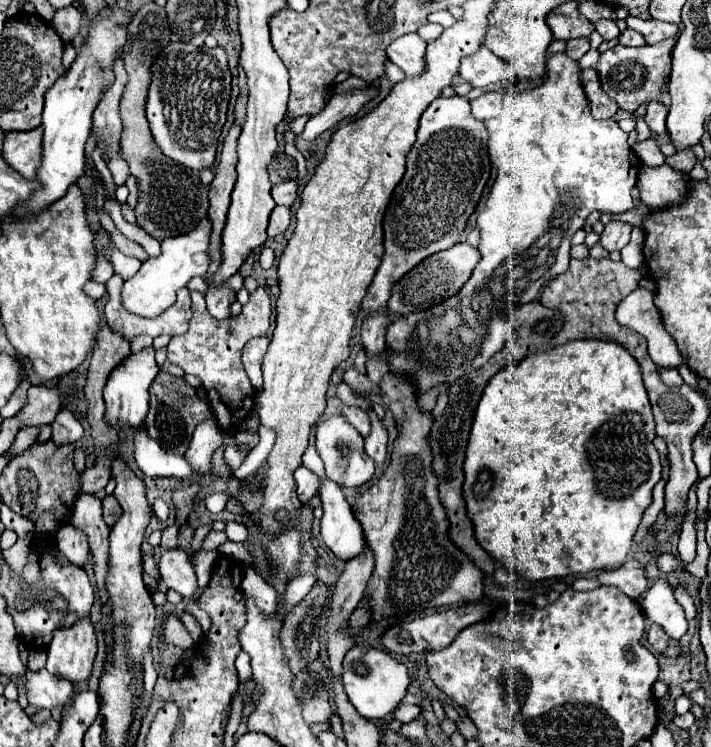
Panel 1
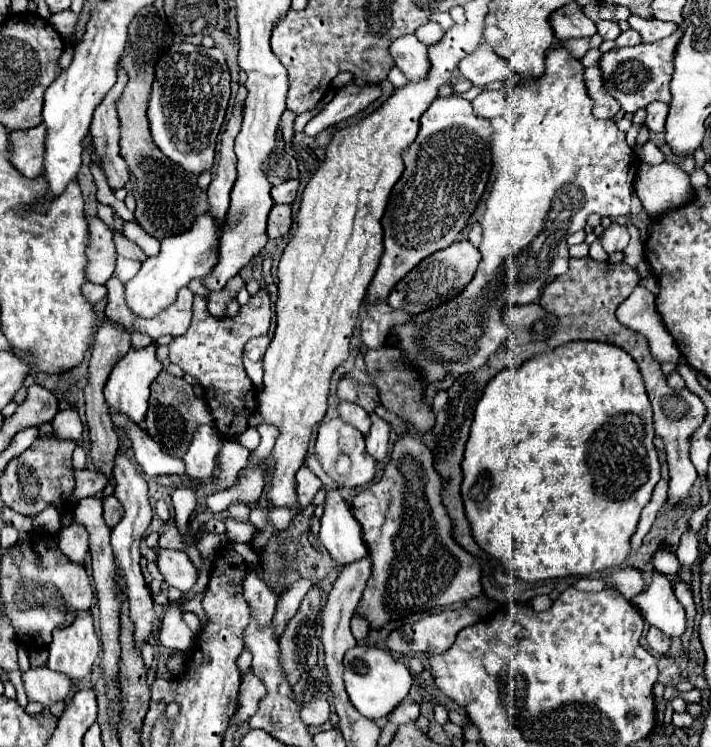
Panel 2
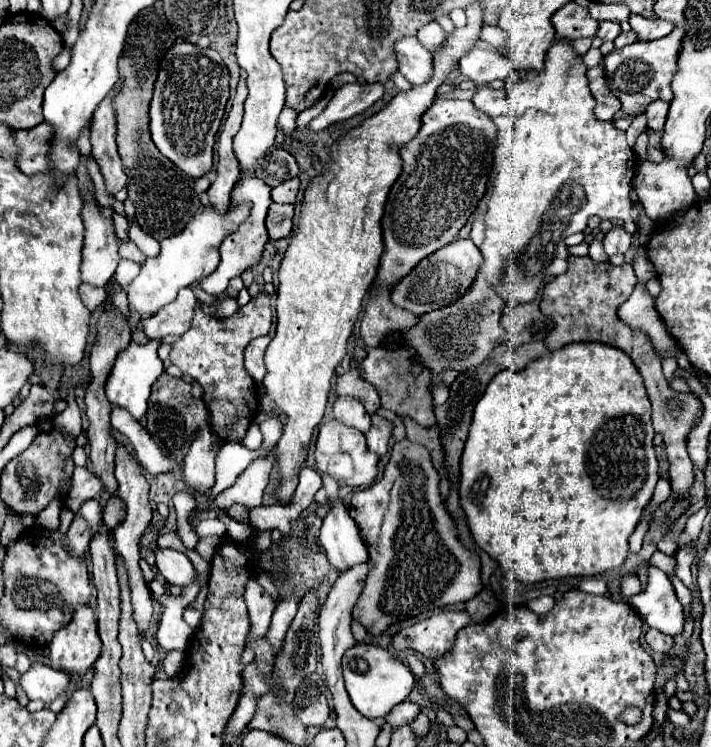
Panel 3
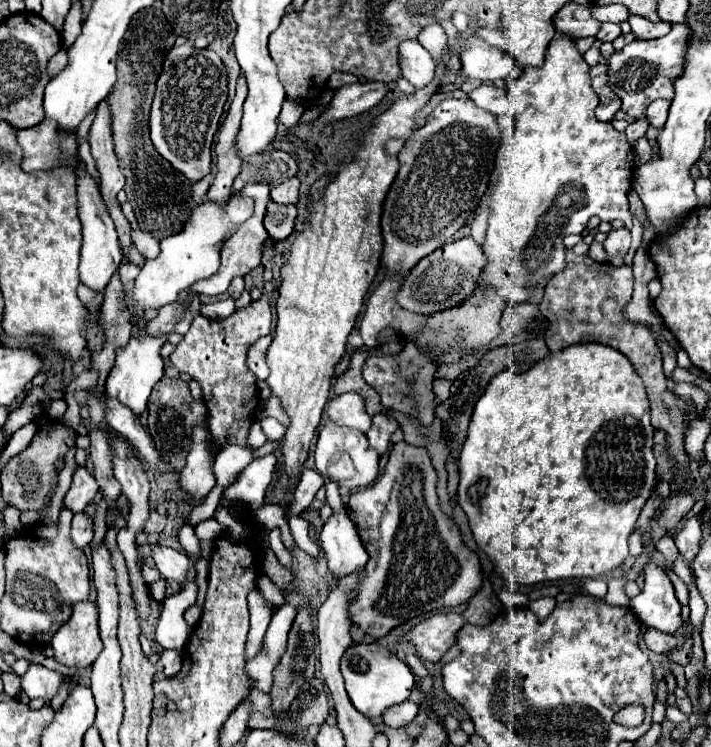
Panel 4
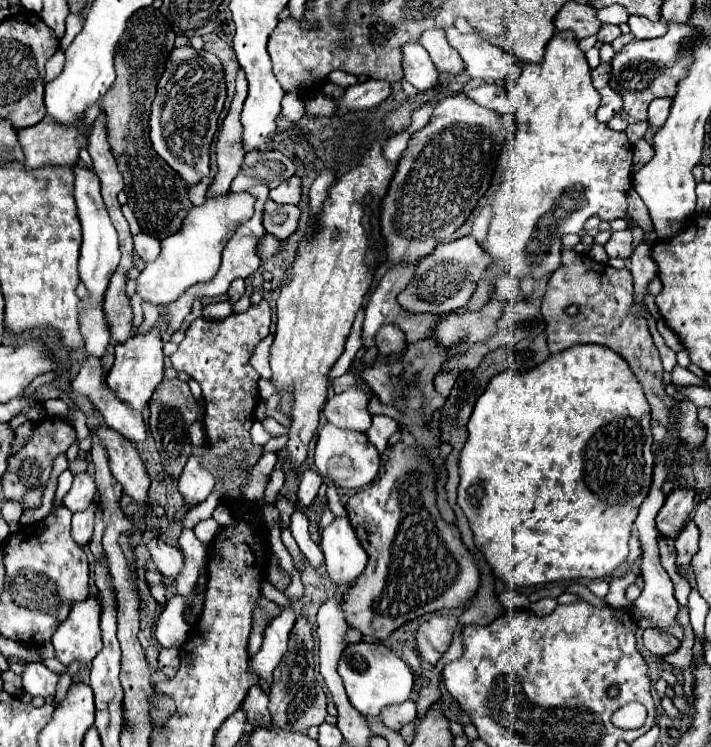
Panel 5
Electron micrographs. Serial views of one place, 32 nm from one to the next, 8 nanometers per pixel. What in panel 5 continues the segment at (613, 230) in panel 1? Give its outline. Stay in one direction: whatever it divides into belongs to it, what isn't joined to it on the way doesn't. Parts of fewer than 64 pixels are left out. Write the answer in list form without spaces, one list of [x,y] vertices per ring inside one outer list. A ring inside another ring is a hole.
[[[628,228],[622,230],[622,232],[614,232],[604,248],[606,248],[610,258],[628,260],[630,254],[632,254],[632,232]]]

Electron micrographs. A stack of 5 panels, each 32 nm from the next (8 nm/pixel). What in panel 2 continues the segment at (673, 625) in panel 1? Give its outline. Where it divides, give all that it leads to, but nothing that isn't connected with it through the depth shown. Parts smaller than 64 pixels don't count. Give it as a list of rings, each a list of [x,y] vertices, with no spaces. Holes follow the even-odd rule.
[[[654,570],[652,582],[644,592],[634,596],[630,600],[638,612],[646,618],[650,626],[660,628],[664,634],[670,636],[682,636],[686,630],[686,614],[682,604],[674,596],[674,588],[670,580]]]

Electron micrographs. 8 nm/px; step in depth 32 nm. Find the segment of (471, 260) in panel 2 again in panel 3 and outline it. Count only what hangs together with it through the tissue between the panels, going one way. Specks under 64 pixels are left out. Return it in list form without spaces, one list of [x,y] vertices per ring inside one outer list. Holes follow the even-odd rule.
[[[470,238],[456,240],[456,242],[436,250],[428,258],[420,260],[418,266],[396,284],[396,288],[392,292],[392,302],[404,310],[418,314],[418,316],[438,310],[438,308],[444,308],[468,292],[482,262],[484,262],[484,258],[482,258],[478,246]]]

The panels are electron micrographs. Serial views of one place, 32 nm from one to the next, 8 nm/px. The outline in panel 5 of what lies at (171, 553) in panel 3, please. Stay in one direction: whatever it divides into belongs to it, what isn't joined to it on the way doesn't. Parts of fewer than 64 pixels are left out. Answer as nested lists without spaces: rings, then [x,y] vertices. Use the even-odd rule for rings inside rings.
[[[150,540],[146,544],[146,548],[148,548],[148,552],[150,552],[150,556],[162,576],[174,580],[180,574],[182,566],[184,566],[184,556],[178,548],[170,546],[162,540]]]

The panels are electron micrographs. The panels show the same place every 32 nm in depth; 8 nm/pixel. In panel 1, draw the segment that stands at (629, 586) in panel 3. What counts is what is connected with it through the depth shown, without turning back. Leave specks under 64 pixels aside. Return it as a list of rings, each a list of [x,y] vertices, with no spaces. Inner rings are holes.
[[[628,560],[620,568],[600,572],[598,580],[604,586],[616,586],[628,598],[636,598],[636,596],[640,596],[648,590],[648,582],[646,582],[646,576],[644,576],[644,566],[636,560]]]

